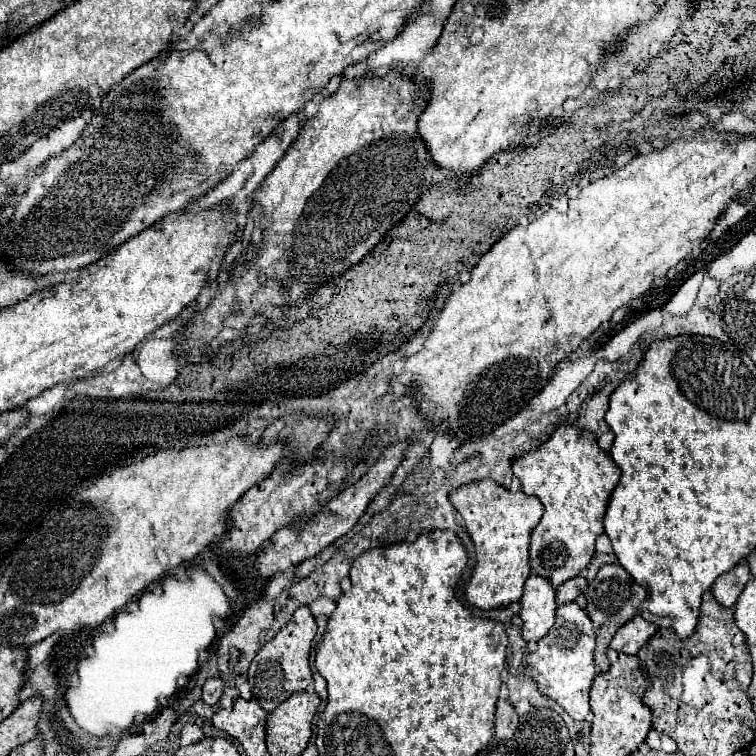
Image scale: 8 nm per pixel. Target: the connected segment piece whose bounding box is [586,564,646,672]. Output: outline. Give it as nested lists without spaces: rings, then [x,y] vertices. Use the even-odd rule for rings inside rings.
[[[606,564],[600,568],[596,580],[592,580],[586,588],[586,612],[590,616],[590,620],[594,622],[594,634],[596,634],[596,666],[600,668],[600,672],[606,672],[610,668],[610,660],[606,656],[606,650],[610,646],[612,636],[616,634],[616,630],[626,624],[628,620],[632,620],[638,614],[638,608],[642,604],[642,600],[646,598],[646,590],[636,584],[632,580],[632,576],[628,576],[628,572],[620,566],[620,564]]]

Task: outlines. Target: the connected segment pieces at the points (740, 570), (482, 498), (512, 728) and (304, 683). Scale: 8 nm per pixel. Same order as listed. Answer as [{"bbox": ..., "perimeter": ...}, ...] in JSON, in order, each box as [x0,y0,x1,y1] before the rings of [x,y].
[{"bbox":[712,562,750,608],"perimeter":[[[740,562],[730,572],[716,578],[712,586],[712,594],[720,604],[724,604],[726,608],[732,608],[748,580],[750,580],[750,568],[746,562]]]},{"bbox":[450,480,542,610],"perimeter":[[[480,480],[456,488],[450,494],[450,502],[464,518],[476,548],[476,566],[466,586],[466,600],[482,610],[516,602],[518,590],[524,592],[522,588],[530,576],[530,536],[542,516],[540,500],[524,492],[510,492],[494,480]]]},{"bbox":[496,700,518,738],"perimeter":[[[508,700],[496,704],[496,738],[512,738],[518,728],[518,714]]]},{"bbox":[248,606,316,712],"perimeter":[[[300,606],[294,612],[292,620],[268,644],[264,644],[262,650],[252,660],[248,670],[248,684],[252,688],[254,700],[258,700],[258,704],[266,712],[276,710],[294,692],[300,692],[312,686],[314,678],[312,678],[308,658],[310,658],[310,644],[314,636],[316,636],[316,620],[308,606]]]}]

